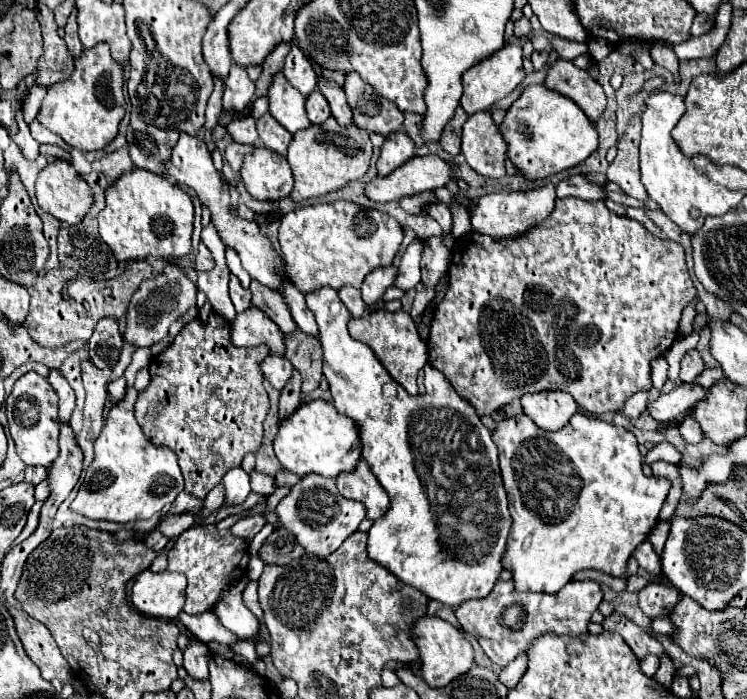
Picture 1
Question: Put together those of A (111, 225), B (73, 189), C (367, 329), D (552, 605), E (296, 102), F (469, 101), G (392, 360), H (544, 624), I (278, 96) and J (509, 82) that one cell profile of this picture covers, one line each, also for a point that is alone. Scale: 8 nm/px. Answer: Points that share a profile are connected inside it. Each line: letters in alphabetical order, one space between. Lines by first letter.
A
B
C G
D H
E I
F J

